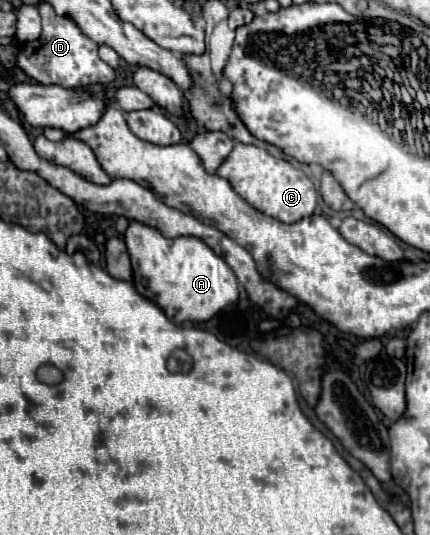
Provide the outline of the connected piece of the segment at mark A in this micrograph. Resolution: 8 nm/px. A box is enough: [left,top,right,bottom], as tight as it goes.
[125,221,239,323]

